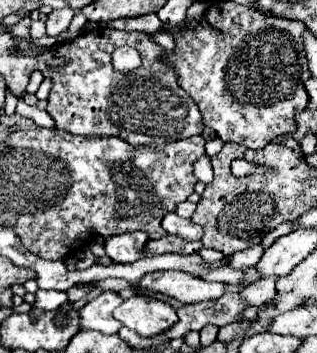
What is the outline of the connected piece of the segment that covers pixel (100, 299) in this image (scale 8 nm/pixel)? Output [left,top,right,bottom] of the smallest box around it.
[79,291,123,333]

